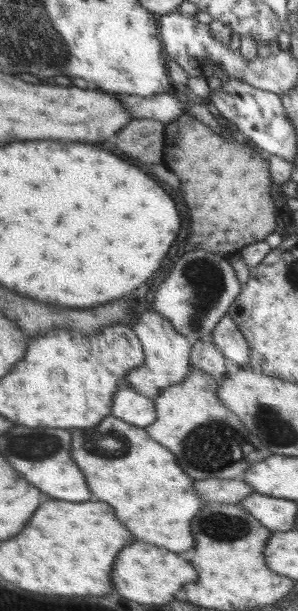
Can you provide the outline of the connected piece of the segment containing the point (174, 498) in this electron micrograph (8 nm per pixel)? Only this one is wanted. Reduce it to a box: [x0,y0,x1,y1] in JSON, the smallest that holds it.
[69,414,207,555]

